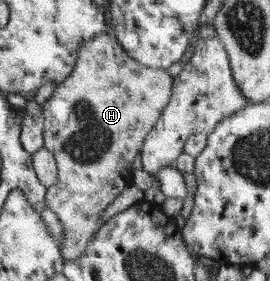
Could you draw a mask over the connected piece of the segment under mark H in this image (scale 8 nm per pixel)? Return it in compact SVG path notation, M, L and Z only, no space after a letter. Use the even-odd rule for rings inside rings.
M102 33L98 37L94 37L90 41L83 44L83 47L79 51L79 60L75 65L74 72L66 81L62 81L60 85L56 86L54 95L51 101L48 101L44 105L43 113L41 116L41 124L44 129L45 135L45 147L54 153L57 159L57 165L59 169L58 183L53 187L47 189L47 207L58 214L58 218L65 224L65 242L60 245L60 250L65 259L72 260L81 257L84 254L84 250L88 247L90 239L101 229L104 223L101 221L102 213L113 203L116 199L131 186L132 181L132 165L136 161L136 157L141 155L144 143L147 140L148 134L154 129L156 123L158 123L160 116L163 115L163 111L167 108L173 95L173 87L175 83L175 77L171 77L165 69L151 68L147 65L141 64L133 57L128 55L121 43L113 33Z

